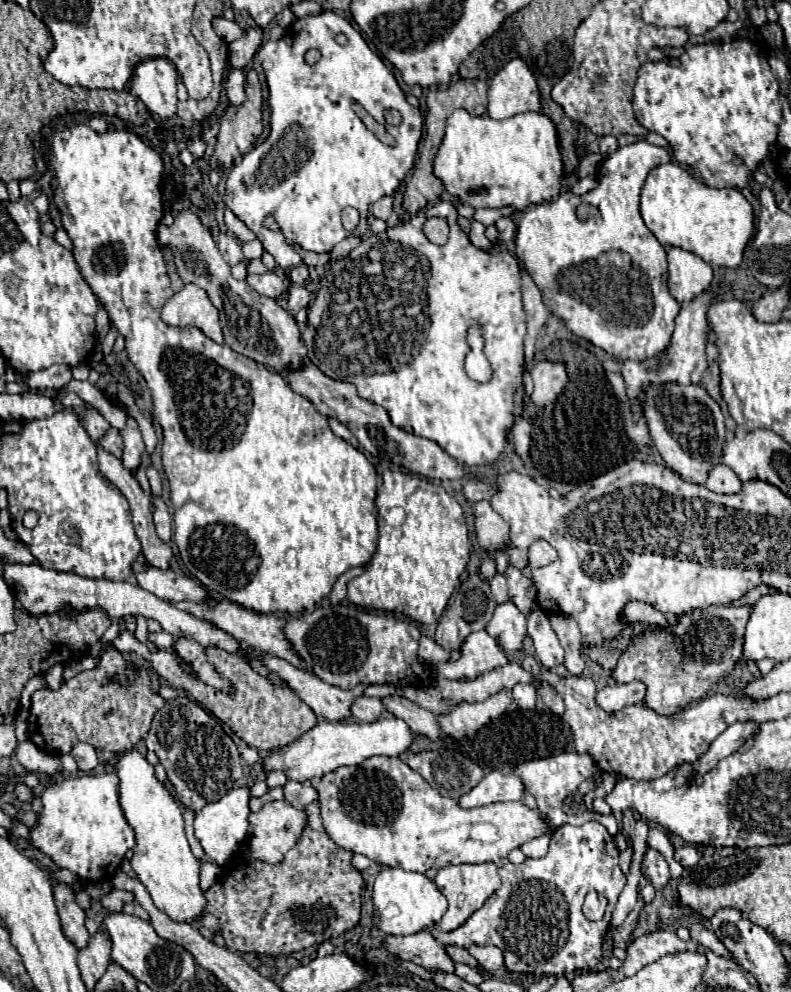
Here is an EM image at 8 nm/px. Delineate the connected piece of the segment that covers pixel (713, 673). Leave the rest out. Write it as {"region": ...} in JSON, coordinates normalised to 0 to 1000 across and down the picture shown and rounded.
{"region":[[[917,609],[866,617],[853,629],[838,635],[831,631],[815,635],[810,641],[798,641],[772,681],[780,690],[793,690],[798,685],[815,688],[815,712],[836,722],[851,722],[869,710],[899,700],[904,692],[927,677],[937,661],[944,625],[947,611]]]}

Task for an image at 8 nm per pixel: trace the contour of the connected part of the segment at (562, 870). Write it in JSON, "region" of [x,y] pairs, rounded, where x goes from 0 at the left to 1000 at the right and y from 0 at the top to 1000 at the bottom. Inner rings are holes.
{"region":[[[757,829],[737,833],[712,831],[699,837],[694,859],[686,865],[666,865],[661,871],[631,875],[636,893],[578,938],[545,938],[558,952],[623,952],[636,958],[638,974],[661,982],[719,984],[732,978],[750,978],[760,968],[760,950],[772,919],[790,893],[783,875],[783,857],[775,843]],[[752,897],[770,909],[762,927],[747,929],[735,919],[740,903]]]}

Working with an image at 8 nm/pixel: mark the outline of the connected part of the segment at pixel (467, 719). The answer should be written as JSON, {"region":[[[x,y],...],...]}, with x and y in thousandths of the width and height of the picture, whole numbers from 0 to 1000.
{"region":[[[633,696],[611,708],[580,710],[575,714],[575,718],[552,722],[552,726],[558,730],[558,736],[565,742],[570,742],[575,746],[585,746],[585,744],[603,740],[623,724],[633,722],[643,710],[646,710],[646,702],[638,696]]]}

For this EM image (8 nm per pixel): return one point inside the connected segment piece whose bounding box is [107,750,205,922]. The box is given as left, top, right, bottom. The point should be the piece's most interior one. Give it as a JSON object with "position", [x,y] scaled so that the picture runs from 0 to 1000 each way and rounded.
{"position":[205,866]}

